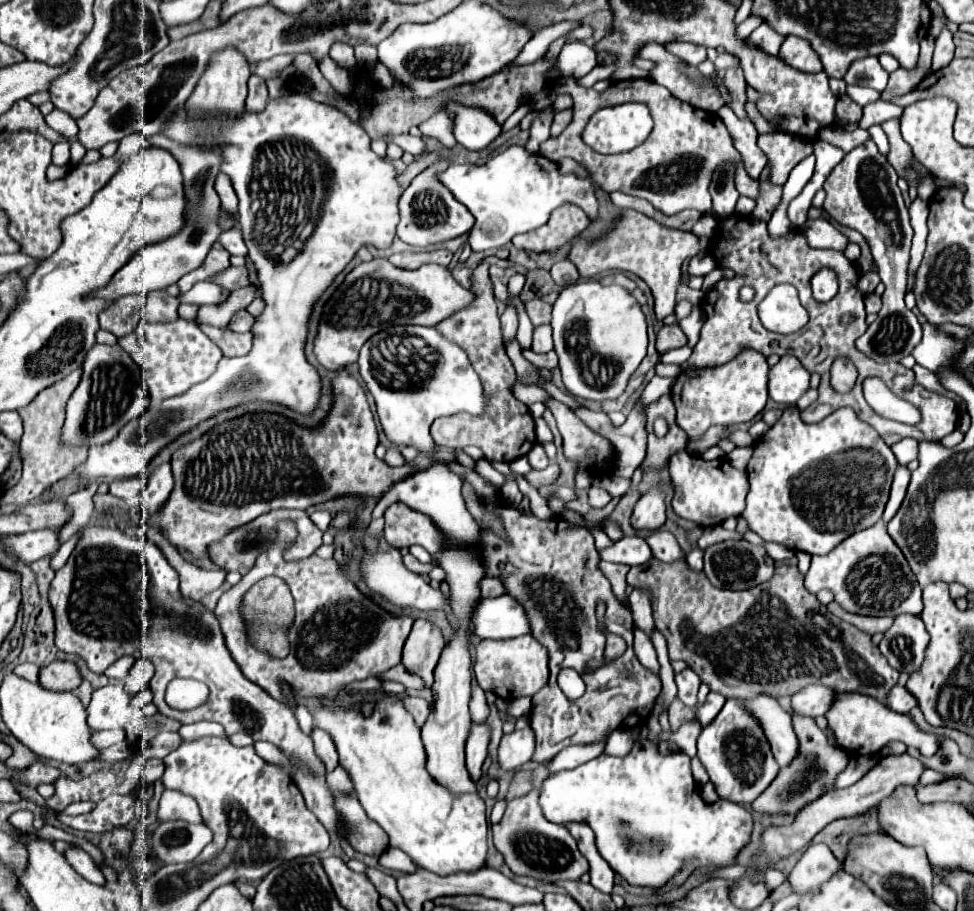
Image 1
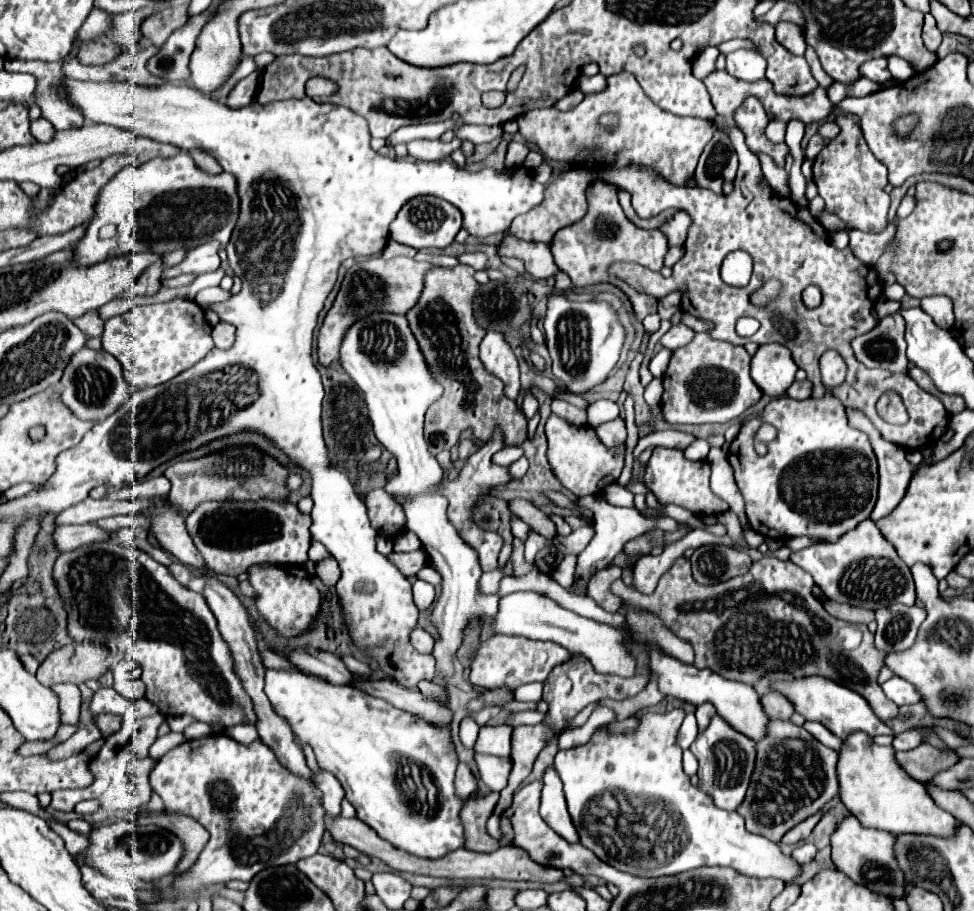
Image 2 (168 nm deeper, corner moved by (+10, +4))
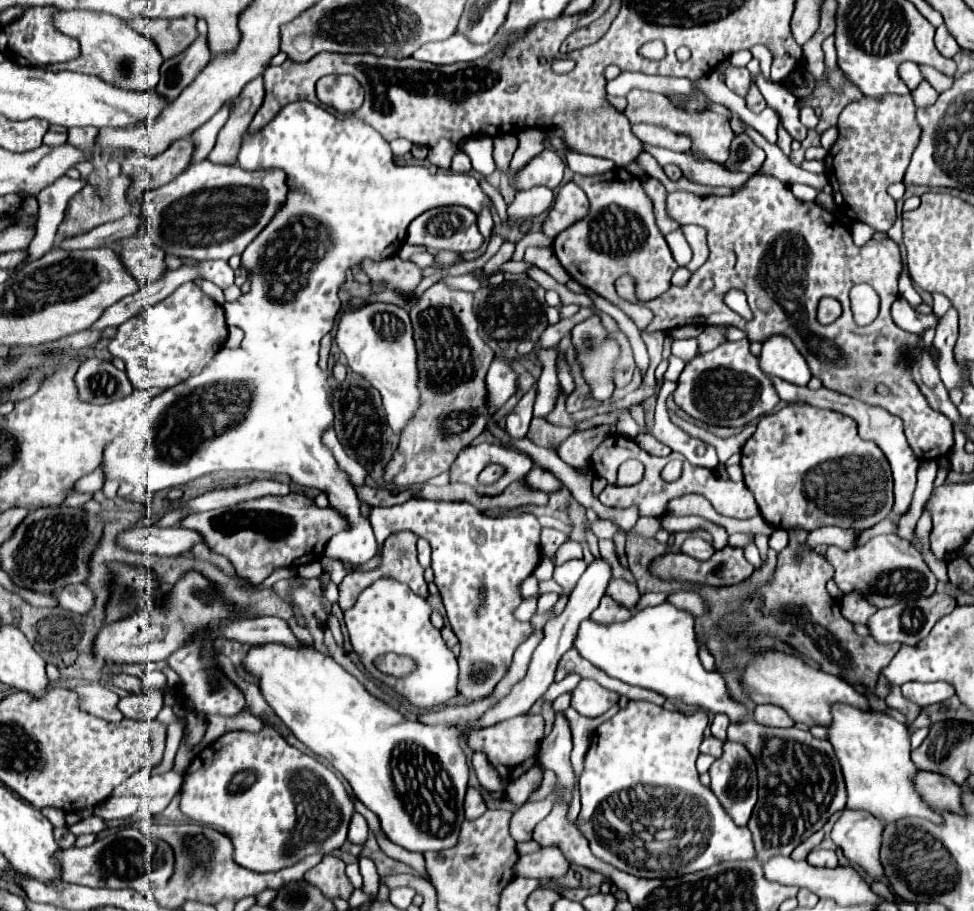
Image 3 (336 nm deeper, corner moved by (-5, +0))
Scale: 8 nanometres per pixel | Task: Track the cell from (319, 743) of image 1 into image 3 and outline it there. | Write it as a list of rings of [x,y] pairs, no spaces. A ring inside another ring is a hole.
[[[355,813],[351,819],[351,825],[349,825],[349,841],[355,845],[365,845],[367,833],[369,833],[369,827],[367,827],[365,817]]]

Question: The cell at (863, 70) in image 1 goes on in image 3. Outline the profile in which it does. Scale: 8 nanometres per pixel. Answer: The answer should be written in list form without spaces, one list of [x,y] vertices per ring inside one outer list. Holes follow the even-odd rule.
[[[903,63],[899,67],[899,75],[905,81],[905,85],[909,87],[909,91],[913,91],[923,81],[923,75],[921,75],[921,69],[917,63]]]

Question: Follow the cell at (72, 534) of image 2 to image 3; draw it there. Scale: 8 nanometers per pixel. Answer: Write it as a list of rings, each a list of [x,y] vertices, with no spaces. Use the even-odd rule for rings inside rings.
[[[135,527],[119,535],[119,545],[137,553],[153,555],[181,555],[191,551],[195,543],[201,543],[203,537],[197,531],[181,527]]]

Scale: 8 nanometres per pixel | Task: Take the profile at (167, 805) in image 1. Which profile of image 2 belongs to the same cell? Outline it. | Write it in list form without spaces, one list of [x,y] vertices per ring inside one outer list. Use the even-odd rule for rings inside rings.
[[[162,811],[162,813],[142,815],[142,817],[138,819],[138,823],[140,823],[140,825],[150,825],[150,823],[160,825],[160,827],[176,833],[176,835],[182,839],[186,851],[184,851],[184,857],[182,857],[182,861],[180,861],[180,865],[178,865],[178,871],[188,869],[188,867],[196,861],[198,853],[202,851],[202,847],[204,847],[206,841],[208,841],[208,831],[206,831],[196,819],[192,819],[192,817],[188,817],[188,815],[174,813],[174,811]]]

